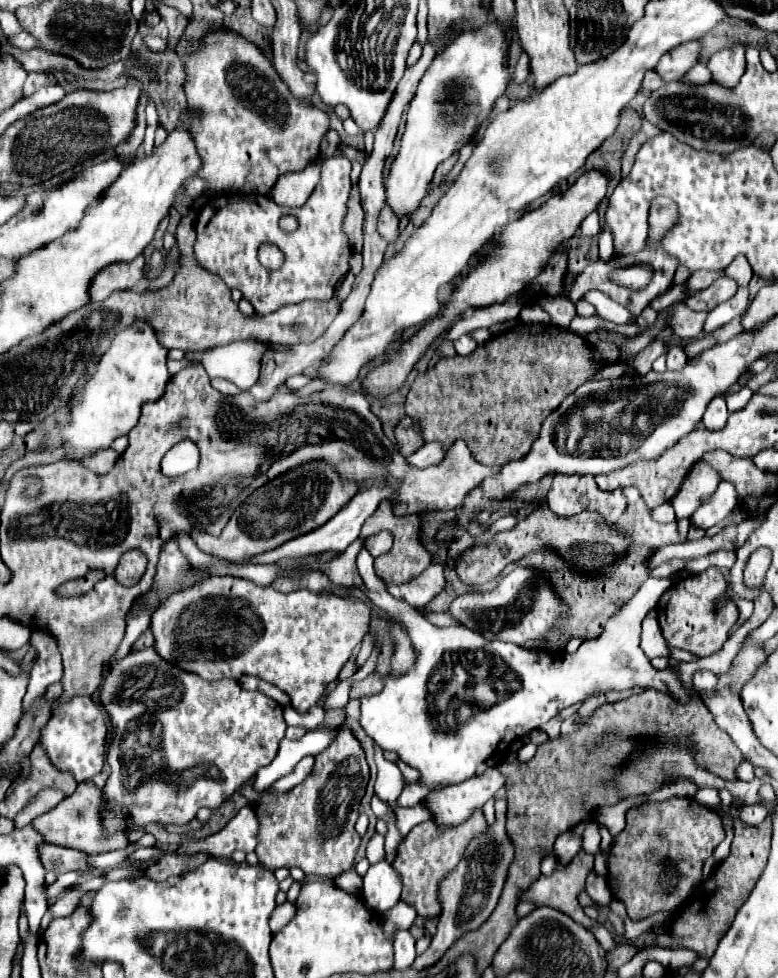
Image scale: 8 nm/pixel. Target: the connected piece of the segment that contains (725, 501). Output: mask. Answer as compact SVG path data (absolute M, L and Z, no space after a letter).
M721 482L717 490L693 512L691 522L705 530L721 522L735 508L735 488L729 482Z

